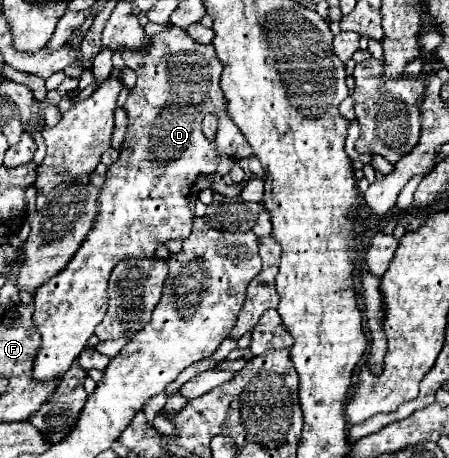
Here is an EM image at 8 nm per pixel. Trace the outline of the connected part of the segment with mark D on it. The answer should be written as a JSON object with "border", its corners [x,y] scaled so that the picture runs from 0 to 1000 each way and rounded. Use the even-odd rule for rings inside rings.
{"border":[[[374,59],[370,68],[343,76],[339,94],[321,103],[321,111],[276,111],[276,133],[281,146],[307,164],[307,177],[276,229],[276,242],[285,251],[285,286],[267,321],[263,352],[249,356],[236,373],[236,395],[218,426],[218,469],[209,478],[209,496],[192,513],[187,535],[178,535],[165,566],[156,566],[129,600],[85,627],[76,644],[80,675],[71,697],[94,736],[94,753],[80,771],[71,806],[71,823],[85,836],[129,832],[192,758],[196,736],[209,727],[209,714],[236,688],[236,618],[254,579],[281,561],[343,561],[347,535],[370,531],[374,522],[414,522],[423,513],[432,474],[432,465],[419,456],[419,426],[432,395],[450,378],[481,373],[490,343],[535,352],[561,338],[557,317],[508,317],[503,290],[512,290],[517,277],[503,286],[503,216],[490,194],[494,146],[472,98],[432,90],[423,76],[405,72],[401,59]],[[459,247],[481,247],[490,255],[477,308],[459,303],[450,290],[450,255]]]}

